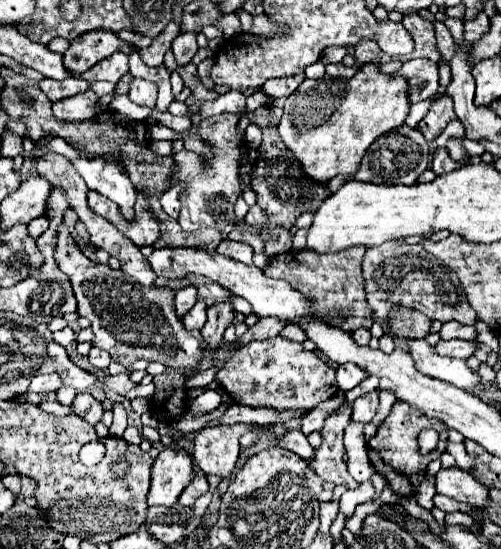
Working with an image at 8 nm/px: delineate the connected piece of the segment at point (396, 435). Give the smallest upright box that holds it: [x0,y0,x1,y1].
[367,400,447,496]

